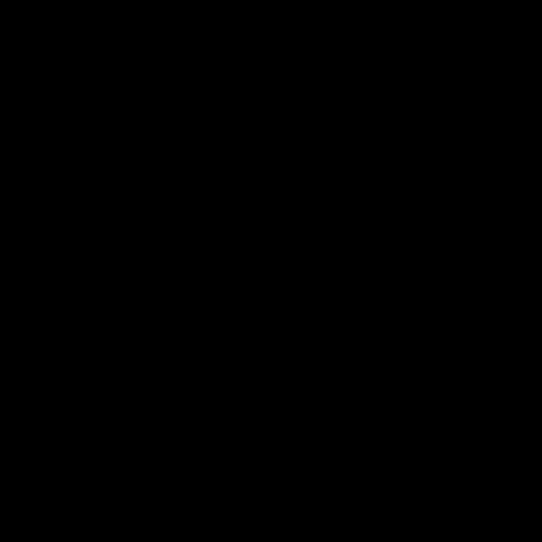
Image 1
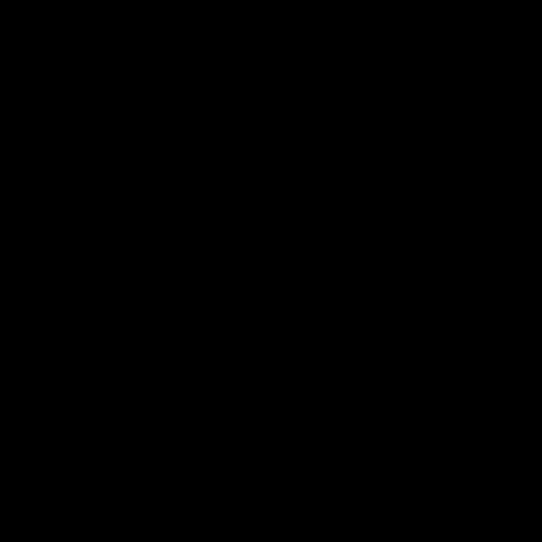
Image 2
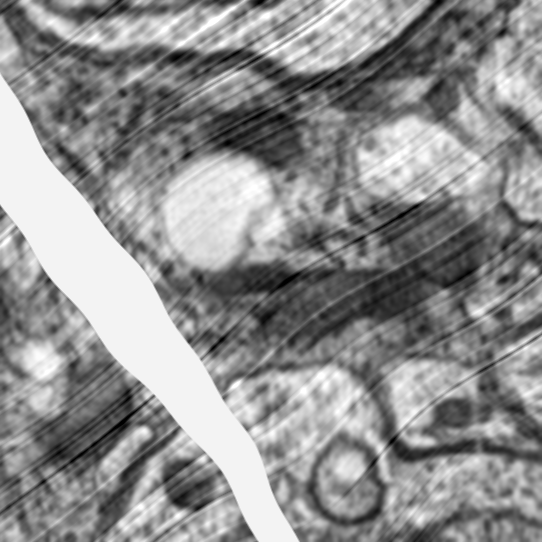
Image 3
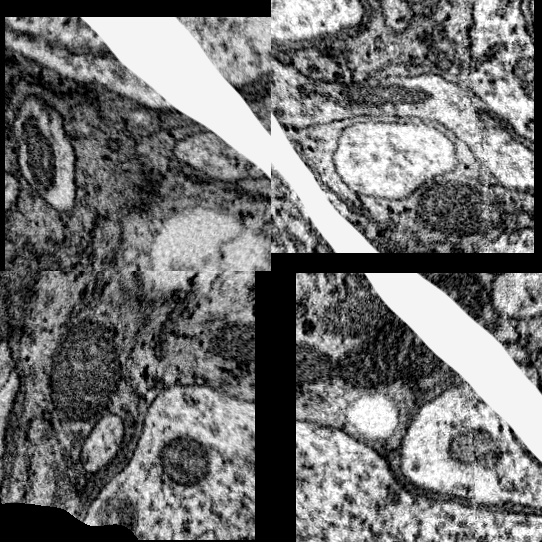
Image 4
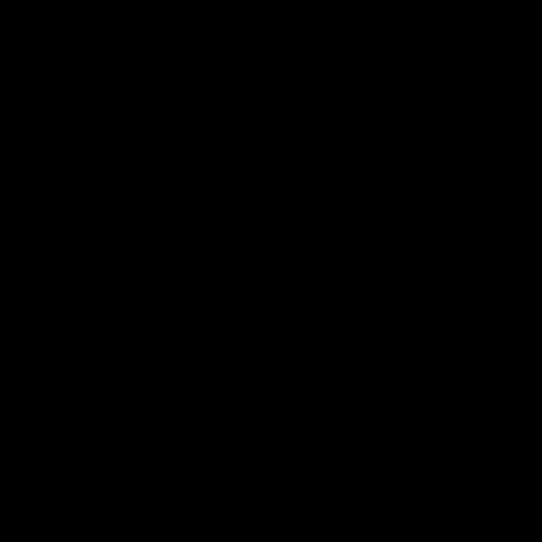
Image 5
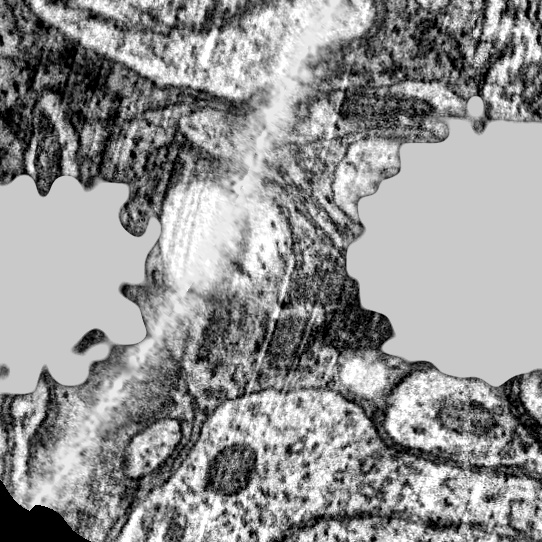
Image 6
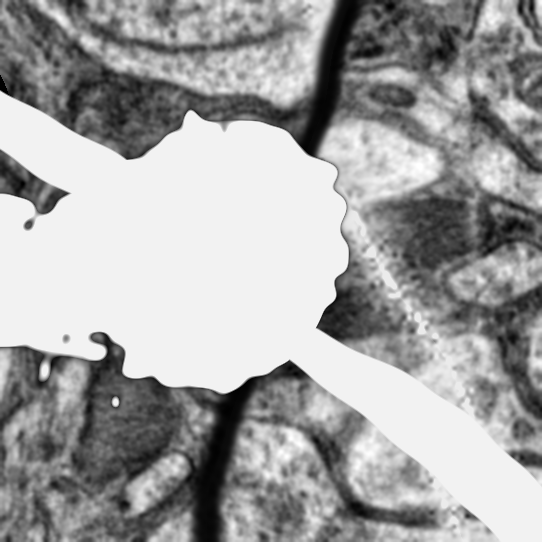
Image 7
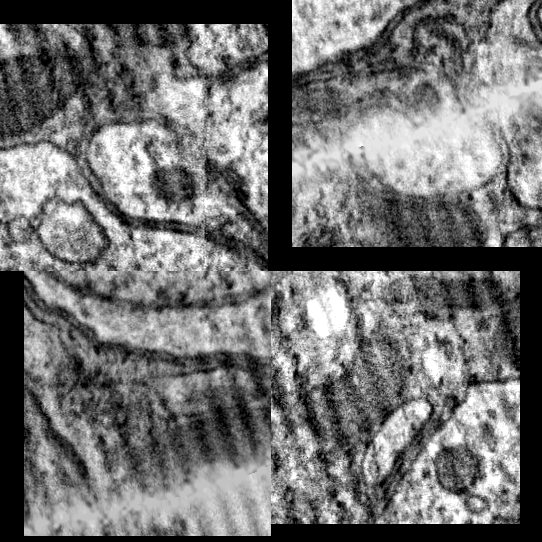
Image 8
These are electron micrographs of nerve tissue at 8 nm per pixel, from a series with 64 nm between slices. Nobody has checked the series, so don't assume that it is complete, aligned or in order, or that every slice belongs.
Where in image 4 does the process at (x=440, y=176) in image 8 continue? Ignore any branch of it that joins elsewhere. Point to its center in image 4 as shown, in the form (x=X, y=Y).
(x=383, y=159)

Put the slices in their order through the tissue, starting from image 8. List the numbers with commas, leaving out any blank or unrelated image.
8, 3, 7, 6, 4

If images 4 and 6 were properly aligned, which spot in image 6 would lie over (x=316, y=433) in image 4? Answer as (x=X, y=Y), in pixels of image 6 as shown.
(x=311, y=398)

